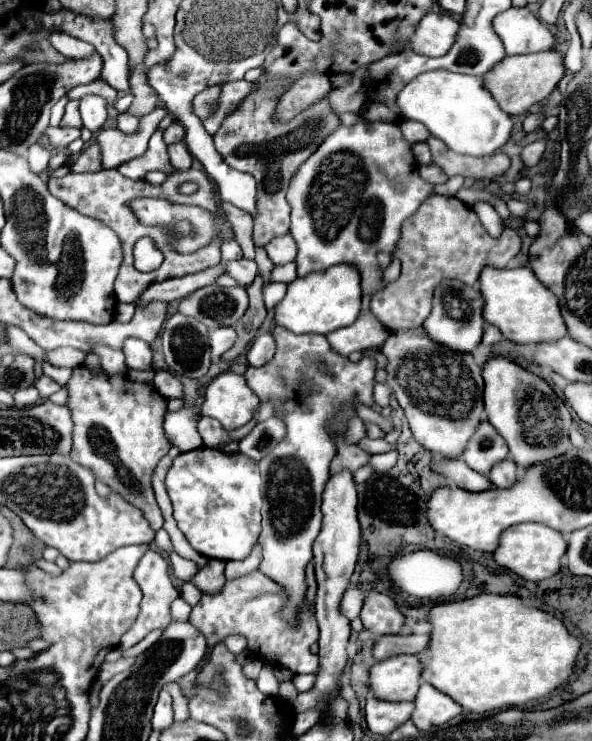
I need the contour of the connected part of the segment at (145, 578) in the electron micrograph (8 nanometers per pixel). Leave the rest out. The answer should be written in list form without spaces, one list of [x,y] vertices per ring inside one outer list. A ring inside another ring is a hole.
[[[148,550],[148,552],[142,556],[142,560],[138,562],[138,566],[136,566],[136,570],[134,570],[134,580],[136,580],[136,584],[140,584],[140,590],[142,590],[144,598],[142,598],[142,602],[140,602],[140,614],[138,614],[136,622],[132,624],[132,628],[130,628],[130,630],[122,636],[122,640],[120,640],[120,648],[122,648],[122,650],[126,650],[126,648],[138,644],[148,632],[152,632],[152,630],[156,630],[156,628],[166,628],[166,626],[172,622],[172,618],[170,618],[170,604],[180,596],[178,590],[174,588],[172,580],[170,580],[168,562],[166,562],[156,550]]]

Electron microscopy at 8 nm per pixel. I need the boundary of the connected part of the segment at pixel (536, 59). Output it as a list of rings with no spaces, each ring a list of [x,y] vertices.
[[[556,50],[540,52],[540,54],[526,54],[526,56],[506,56],[500,64],[496,64],[486,76],[486,88],[494,96],[494,100],[504,108],[508,114],[522,114],[526,112],[532,104],[548,98],[552,90],[558,86],[558,82],[564,78],[564,62],[562,54]]]

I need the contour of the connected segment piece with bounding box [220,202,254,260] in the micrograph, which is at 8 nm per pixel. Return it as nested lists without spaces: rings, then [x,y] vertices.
[[[220,202],[220,208],[226,214],[226,220],[232,224],[234,228],[234,238],[236,242],[242,246],[244,258],[254,258],[254,242],[252,242],[252,216],[246,214],[244,210],[228,204],[228,202]]]

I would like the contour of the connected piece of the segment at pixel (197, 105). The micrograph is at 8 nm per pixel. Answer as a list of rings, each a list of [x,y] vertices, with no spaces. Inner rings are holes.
[[[210,86],[210,88],[206,88],[204,92],[200,92],[200,94],[192,100],[192,112],[194,112],[200,120],[208,118],[208,114],[212,114],[212,110],[214,110],[214,106],[216,106],[218,94],[220,94],[220,88],[216,88],[216,86]]]

